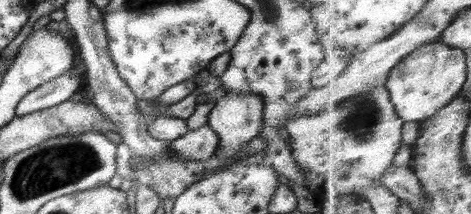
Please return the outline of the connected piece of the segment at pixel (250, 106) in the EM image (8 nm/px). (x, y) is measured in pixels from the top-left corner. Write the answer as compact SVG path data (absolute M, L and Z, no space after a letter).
M226 93L213 105L207 125L219 136L215 154L233 156L261 133L264 102L255 93Z

